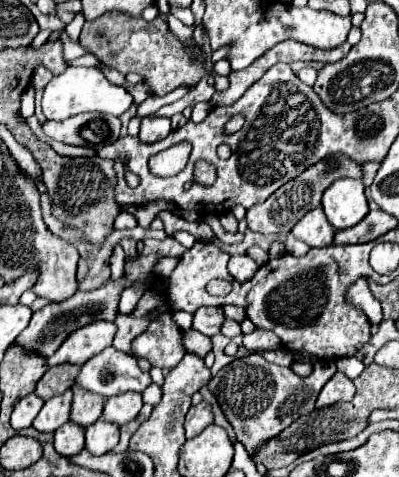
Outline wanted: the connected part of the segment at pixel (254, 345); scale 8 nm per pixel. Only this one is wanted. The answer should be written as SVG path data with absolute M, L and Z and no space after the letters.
M255 328L253 332L243 334L243 346L253 352L255 350L277 350L277 348L281 348L281 342L273 332Z

